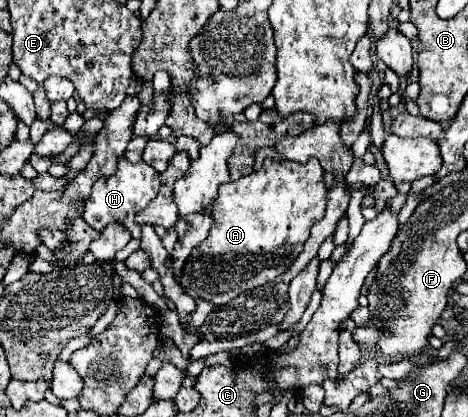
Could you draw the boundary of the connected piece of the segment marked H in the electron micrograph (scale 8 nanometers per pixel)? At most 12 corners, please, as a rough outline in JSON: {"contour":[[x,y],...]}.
{"contour":[[119,158],[117,174],[99,178],[85,220],[111,222],[141,238],[135,216],[155,198],[159,172]]}

